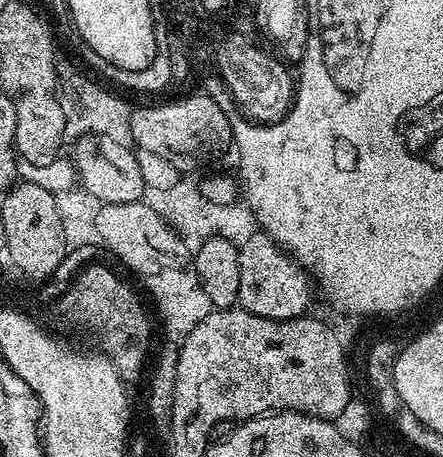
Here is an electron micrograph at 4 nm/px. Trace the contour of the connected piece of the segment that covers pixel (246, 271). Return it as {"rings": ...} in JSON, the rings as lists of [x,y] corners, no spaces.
{"rings":[[[257,229],[240,248],[239,306],[267,319],[299,319],[312,303],[314,283],[307,271],[265,232]]]}

